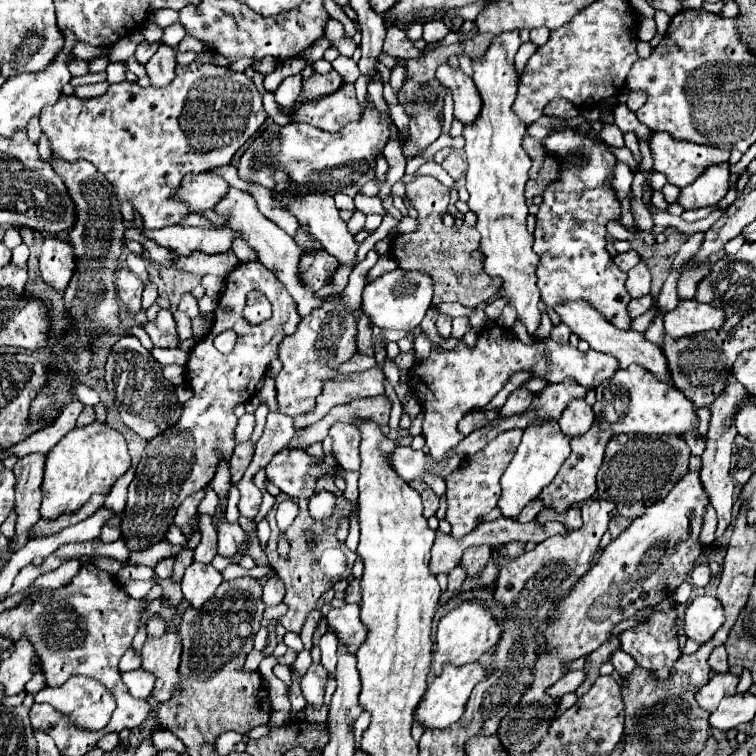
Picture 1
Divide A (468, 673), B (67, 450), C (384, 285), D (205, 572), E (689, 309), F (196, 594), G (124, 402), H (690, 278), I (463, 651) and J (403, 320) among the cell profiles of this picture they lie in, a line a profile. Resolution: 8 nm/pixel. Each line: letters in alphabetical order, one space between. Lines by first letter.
A
B
C J
D F
E
G
H
I

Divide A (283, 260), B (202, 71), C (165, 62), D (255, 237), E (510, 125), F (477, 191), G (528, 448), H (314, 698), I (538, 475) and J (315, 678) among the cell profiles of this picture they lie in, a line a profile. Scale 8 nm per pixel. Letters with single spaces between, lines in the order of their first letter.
A D
B
C
E F
G I
H J

